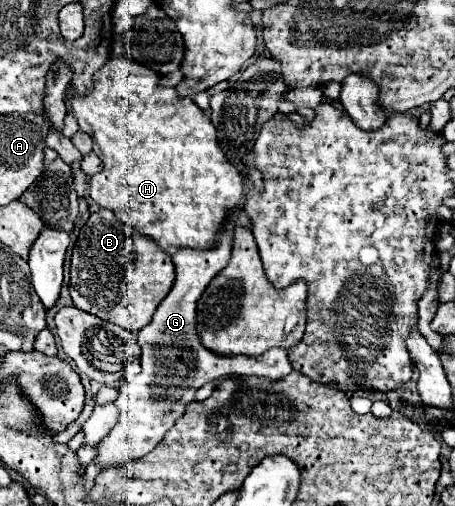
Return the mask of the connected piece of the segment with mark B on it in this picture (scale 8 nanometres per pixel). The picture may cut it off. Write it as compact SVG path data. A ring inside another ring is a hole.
M111 209L91 213L87 223L81 227L71 255L69 293L73 297L73 305L137 333L149 323L153 311L161 299L165 299L171 285L171 257L157 247L153 239L123 223Z

